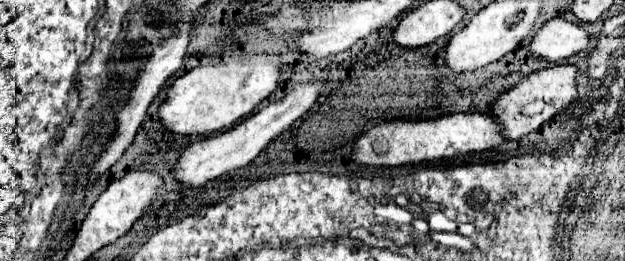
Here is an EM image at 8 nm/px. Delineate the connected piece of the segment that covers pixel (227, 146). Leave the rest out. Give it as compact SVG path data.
M313 80L313 82L305 82L305 84L297 84L293 88L293 92L289 92L281 102L271 102L267 108L263 108L261 112L257 112L255 116L243 120L239 126L211 136L211 138L203 138L197 142L191 142L175 160L175 164L171 166L173 176L177 182L185 184L185 186L203 186L209 180L225 174L225 172L233 172L237 168L247 166L275 136L279 136L281 132L285 132L301 114L305 114L317 100L319 96L319 86L323 82Z

